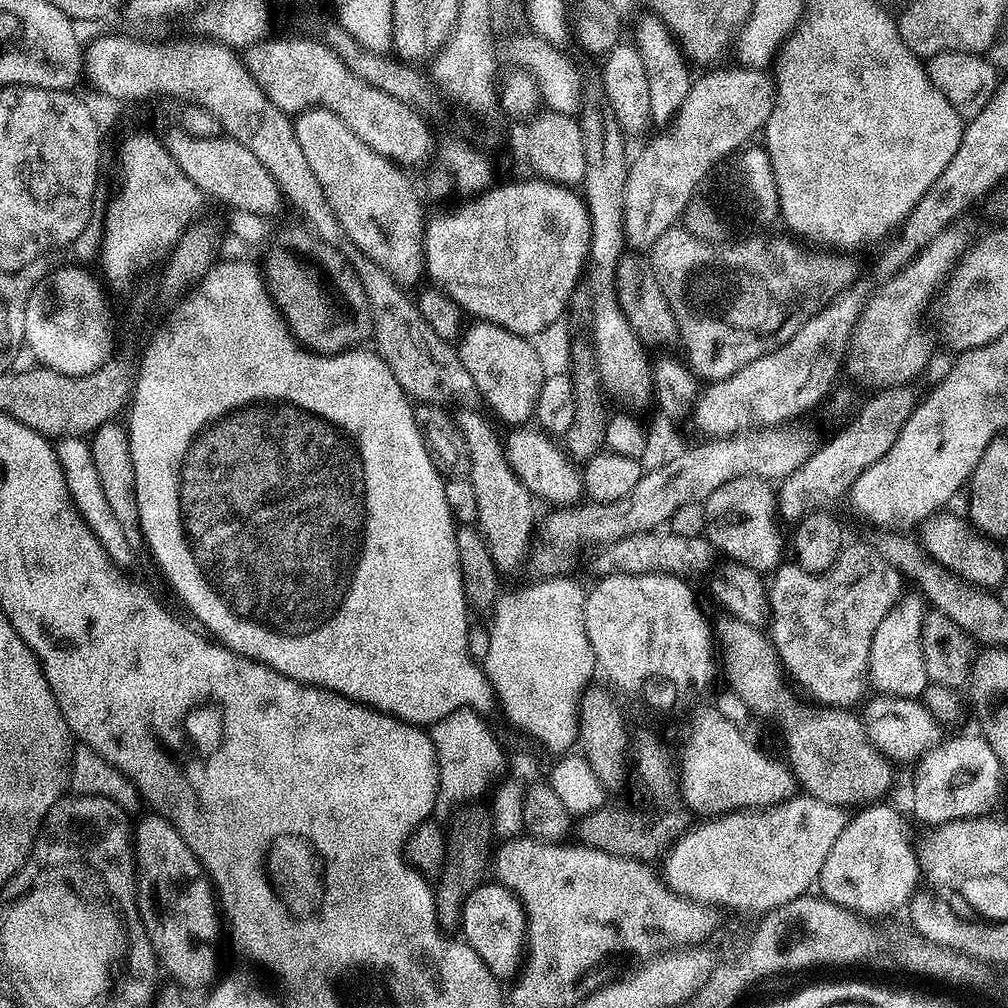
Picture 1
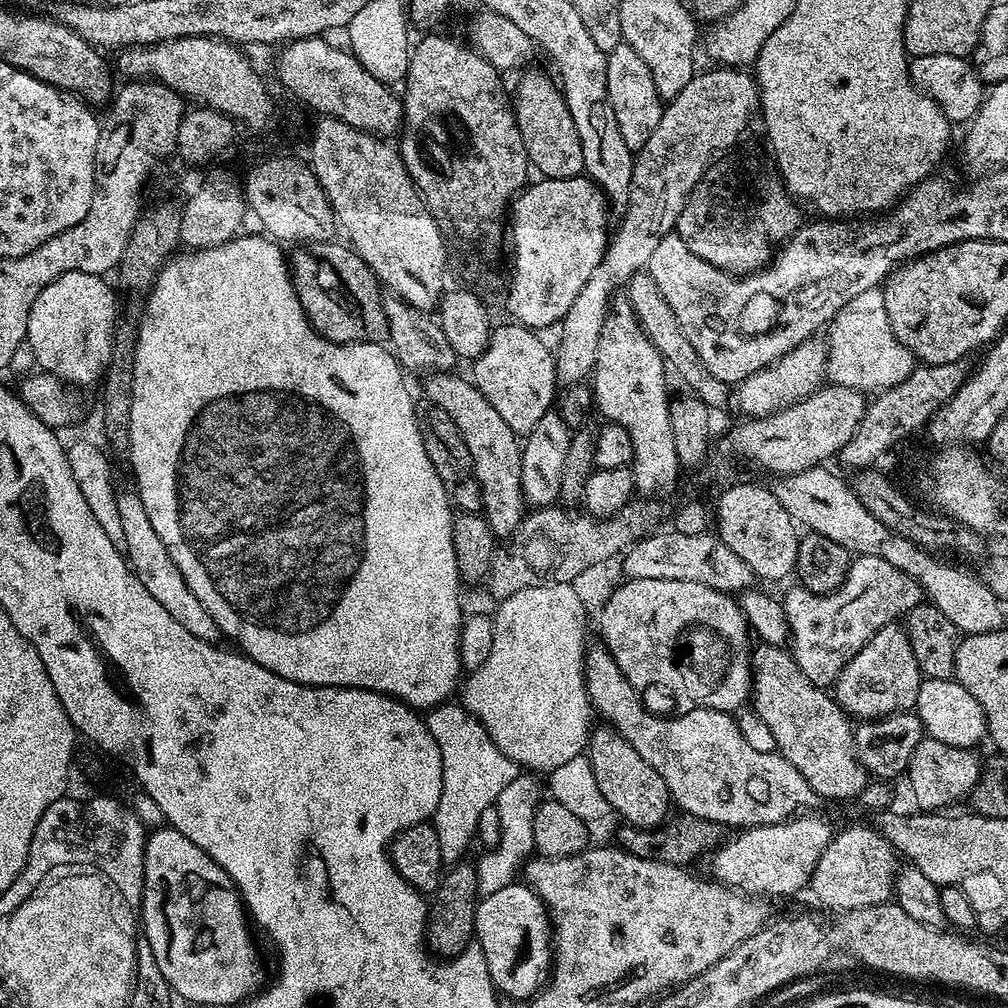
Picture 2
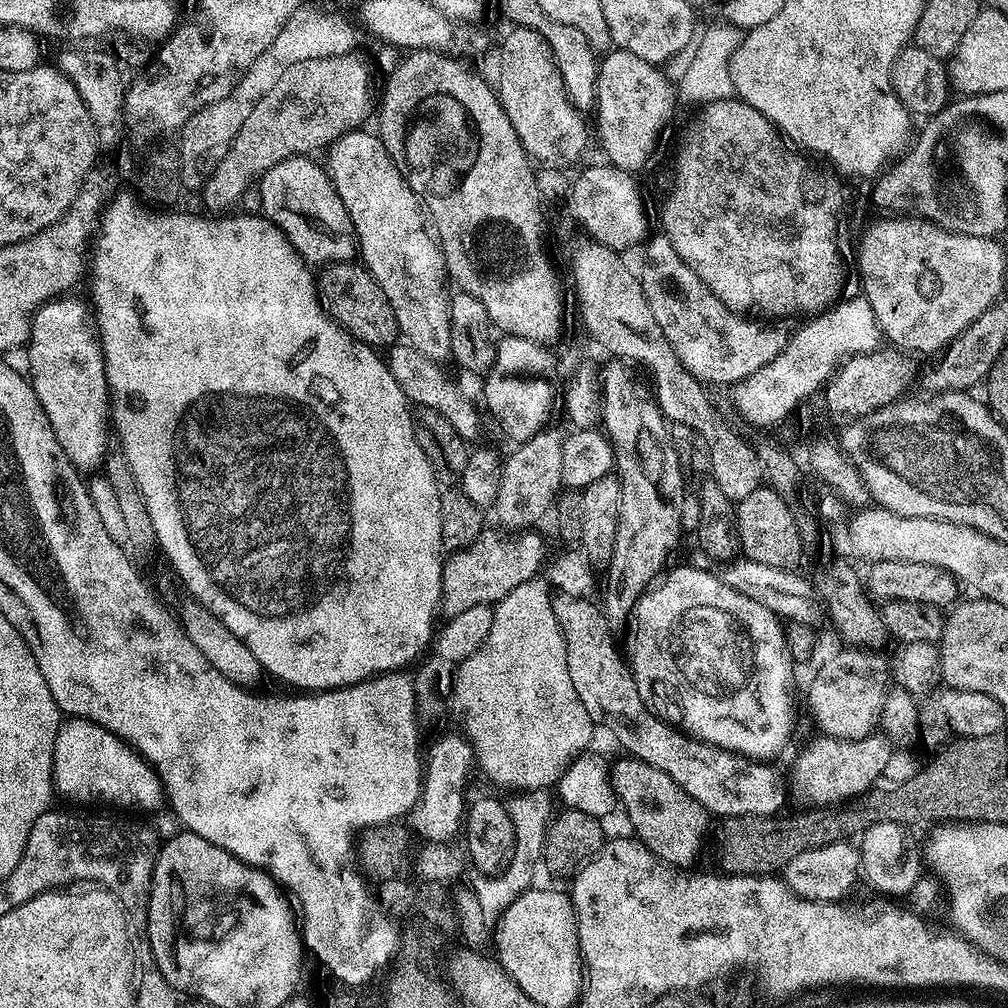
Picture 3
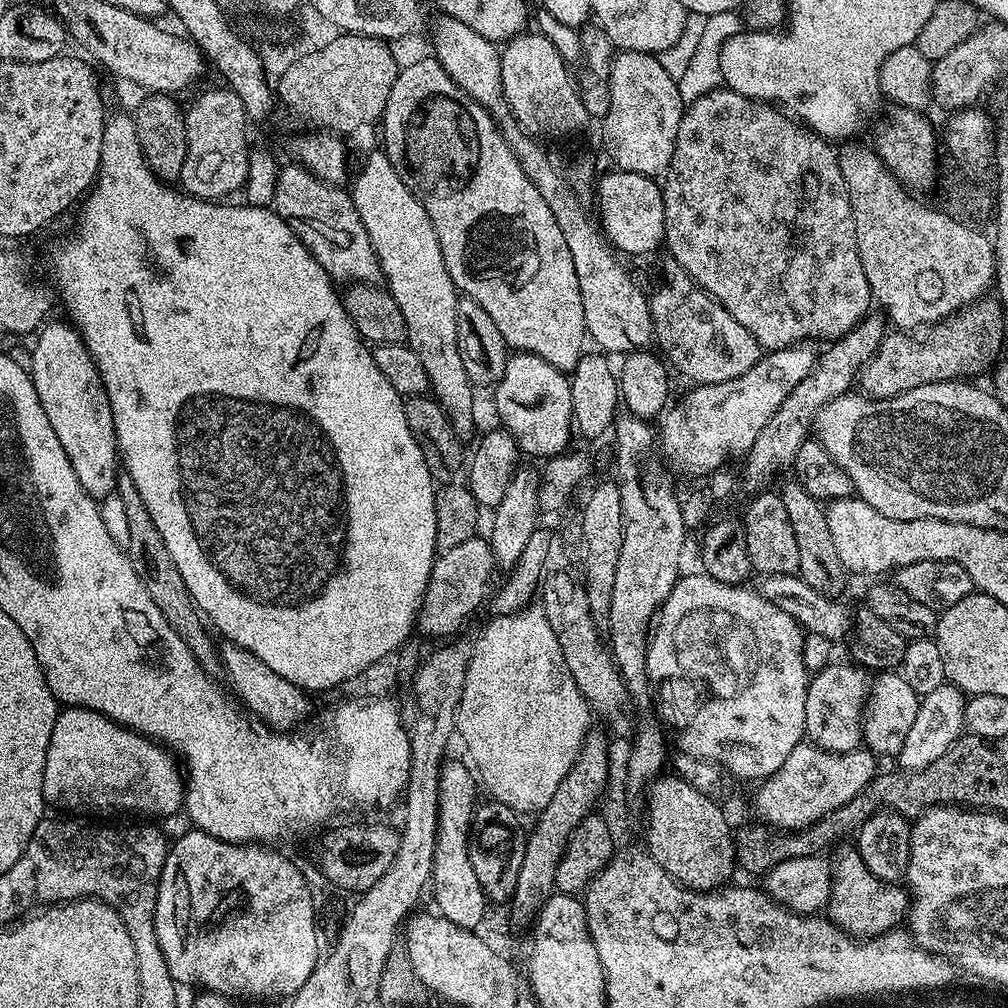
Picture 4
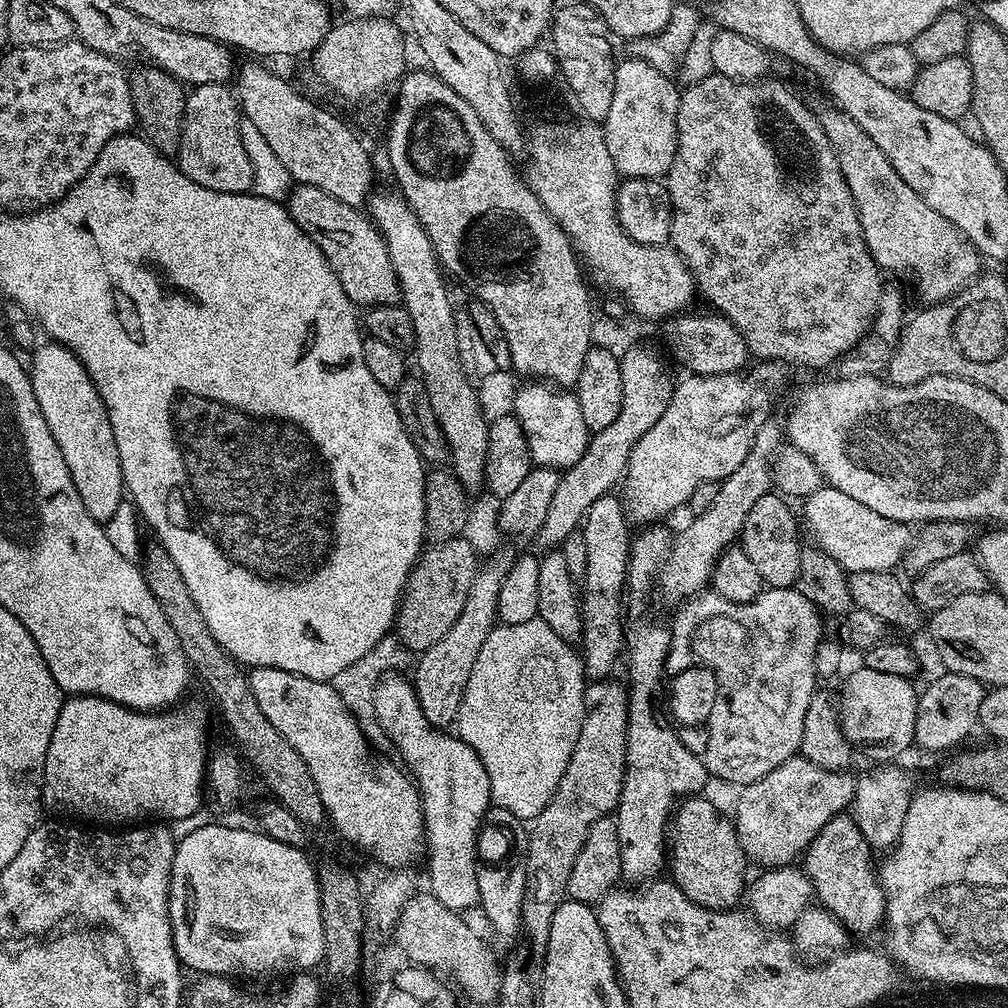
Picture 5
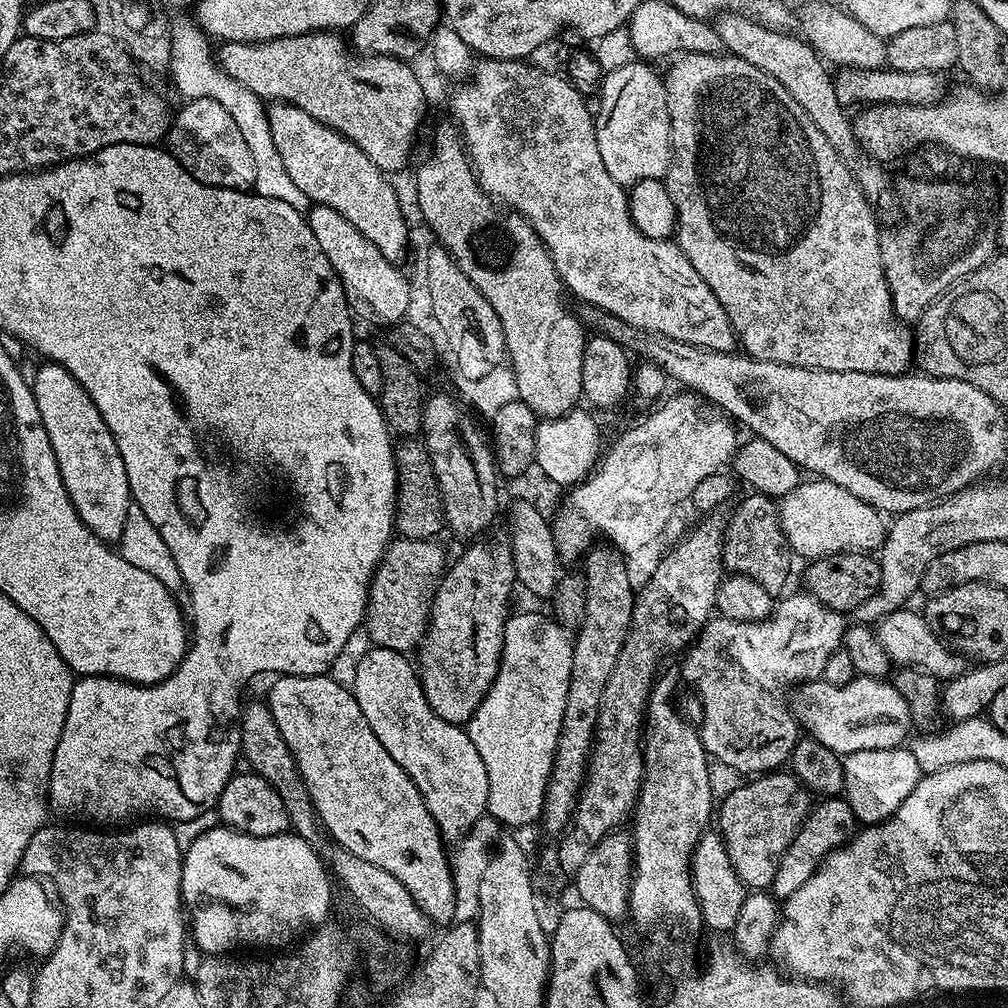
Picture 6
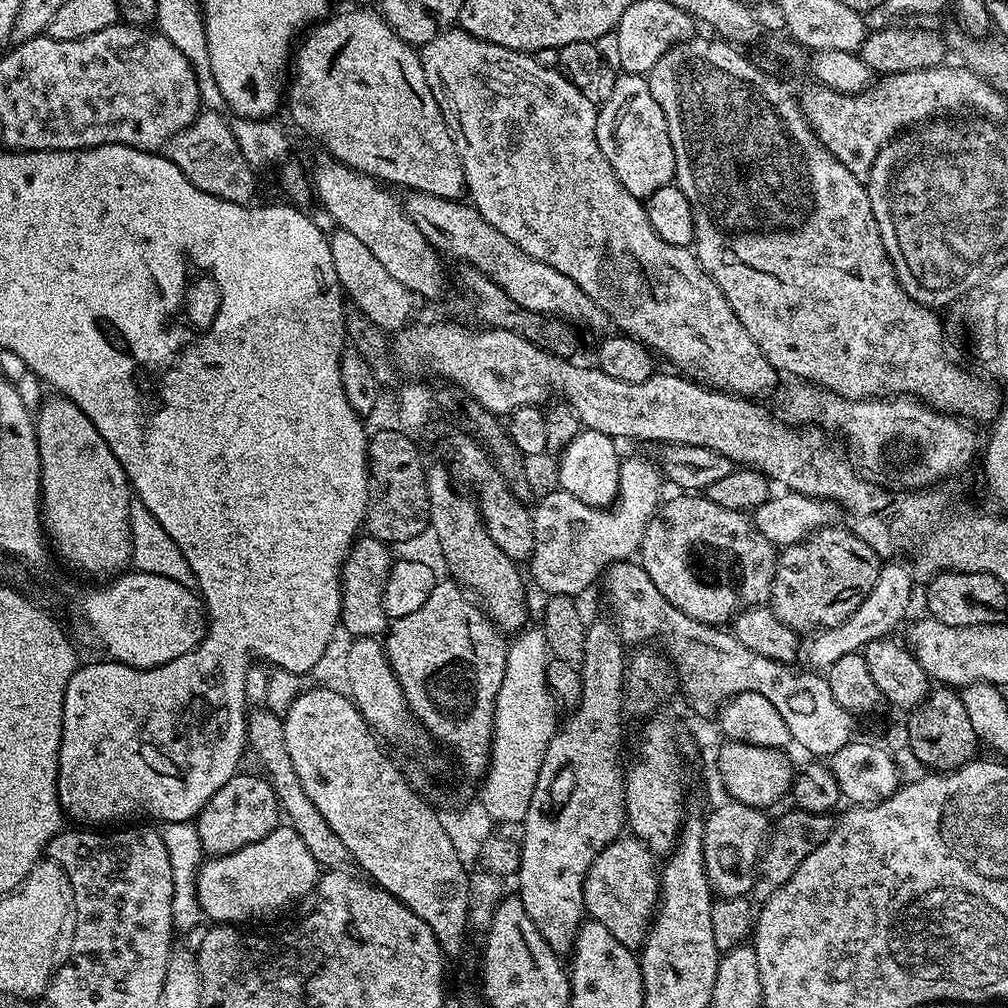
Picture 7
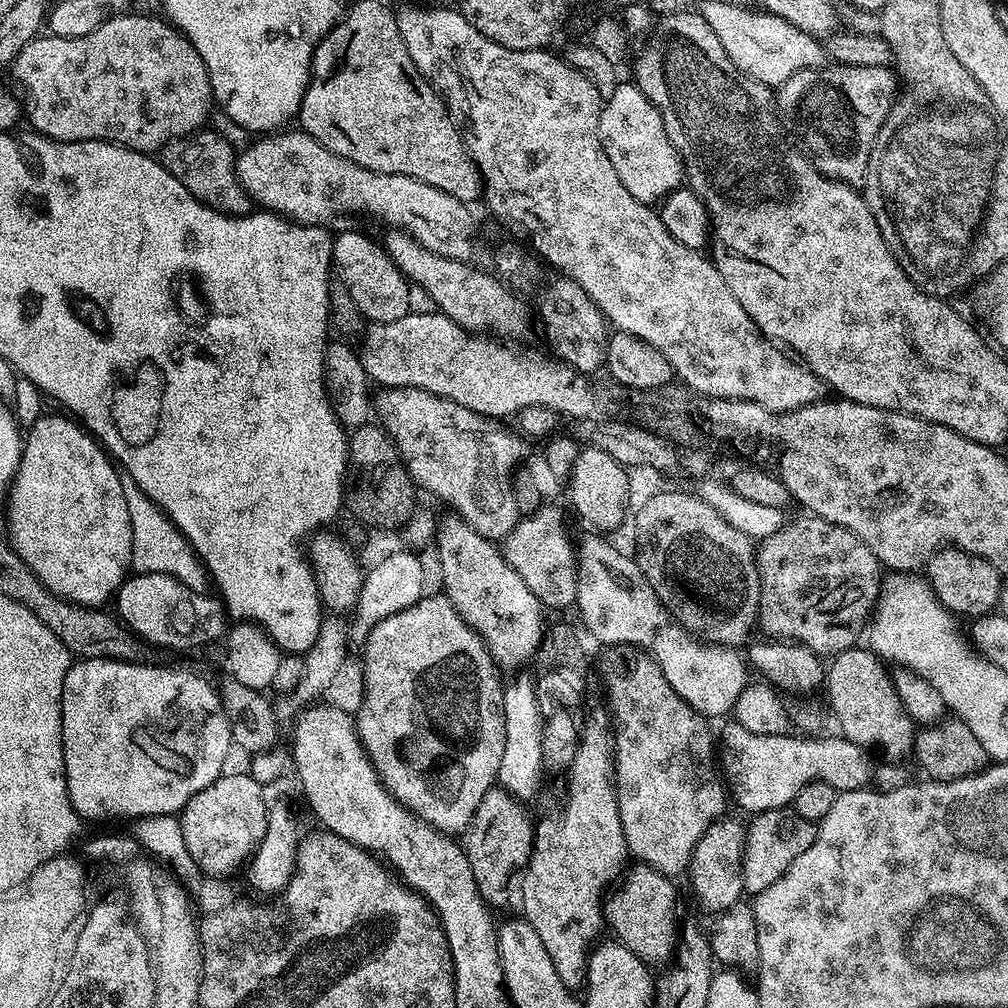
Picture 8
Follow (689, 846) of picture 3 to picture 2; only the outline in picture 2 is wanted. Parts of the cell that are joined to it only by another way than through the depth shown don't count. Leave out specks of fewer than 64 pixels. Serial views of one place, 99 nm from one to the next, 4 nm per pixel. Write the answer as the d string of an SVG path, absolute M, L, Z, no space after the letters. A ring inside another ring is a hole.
M596 726L591 729L586 755L603 803L607 807L609 804L624 819L625 825L656 828L663 824L670 816L670 797L662 774L658 774L658 770L654 770L654 766L650 766L650 762L646 762L646 758L642 758L642 754L638 754L638 750L634 750L634 746L630 746L630 742L611 726L600 727L604 728Z

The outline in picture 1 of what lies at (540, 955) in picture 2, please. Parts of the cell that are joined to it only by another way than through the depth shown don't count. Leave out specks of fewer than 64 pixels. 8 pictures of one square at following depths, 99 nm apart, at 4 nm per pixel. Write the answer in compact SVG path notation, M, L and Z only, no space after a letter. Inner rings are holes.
M485 882L468 895L458 925L477 960L484 960L498 978L515 977L526 952L528 922L520 899L499 882ZM492 883L492 884L491 884Z

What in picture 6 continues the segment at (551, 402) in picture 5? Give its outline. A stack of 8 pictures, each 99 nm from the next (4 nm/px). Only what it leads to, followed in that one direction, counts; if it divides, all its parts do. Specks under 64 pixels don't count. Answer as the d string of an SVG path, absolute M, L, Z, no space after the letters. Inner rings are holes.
M570 411L562 418L540 420L536 426L535 467L537 469L540 467L541 474L556 484L575 486L587 480L602 456L600 428L596 425L595 418L591 416L593 413L580 411Z

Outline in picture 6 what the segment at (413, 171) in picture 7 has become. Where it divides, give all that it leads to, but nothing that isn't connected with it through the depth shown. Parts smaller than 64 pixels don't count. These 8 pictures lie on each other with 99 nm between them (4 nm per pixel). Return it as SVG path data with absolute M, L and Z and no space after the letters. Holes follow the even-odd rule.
M314 32L310 36L291 36L261 44L224 42L218 48L218 65L221 71L234 78L234 82L258 94L261 100L298 106L298 110L306 110L310 118L318 118L318 122L340 132L354 142L354 146L358 146L358 150L362 150L362 154L366 154L381 172L400 172L407 166L408 155L412 152L412 135L424 120L424 88L411 63L396 60L393 56L353 54L340 38L334 32Z

